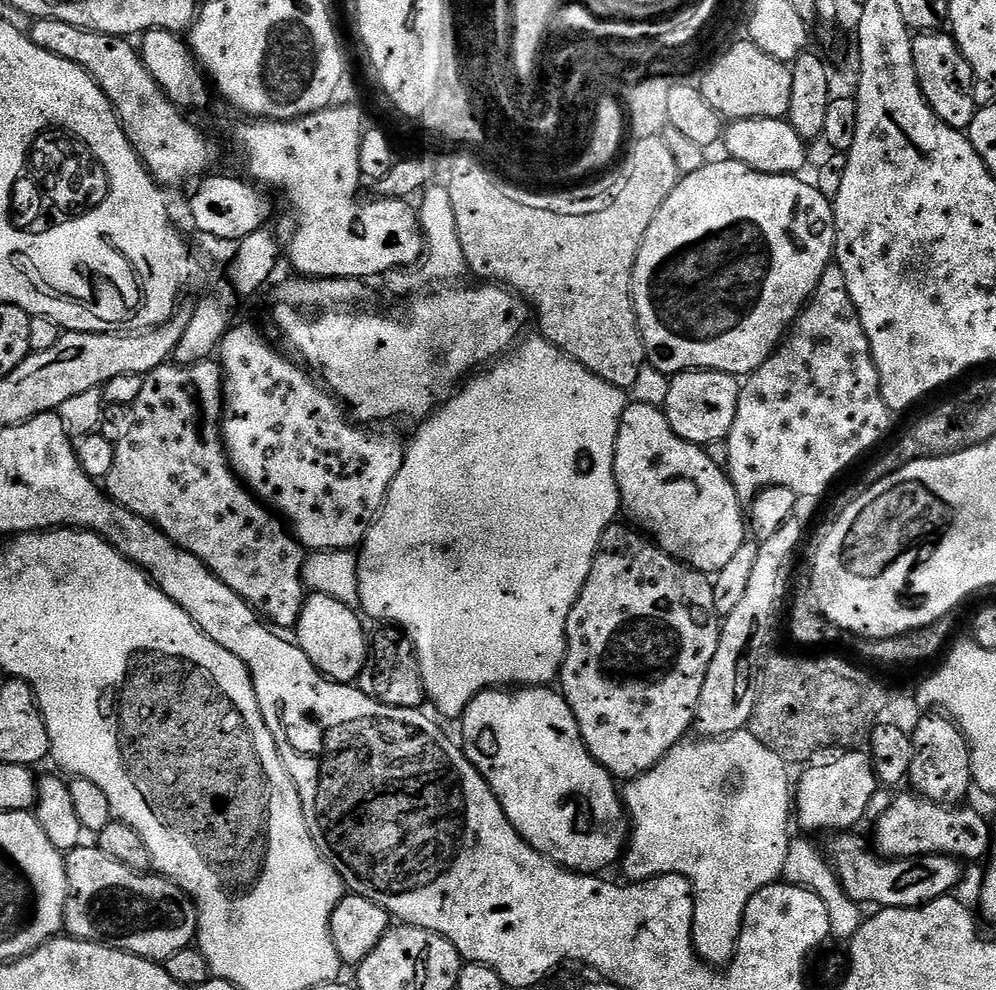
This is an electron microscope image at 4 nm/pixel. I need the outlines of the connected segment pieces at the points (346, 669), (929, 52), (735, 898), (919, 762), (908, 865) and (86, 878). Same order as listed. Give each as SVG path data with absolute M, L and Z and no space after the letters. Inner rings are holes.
M313 592L305 599L300 611L300 620L294 629L294 640L321 674L339 684L352 684L359 681L360 672L368 661L370 640L367 635L364 637L363 622L365 623L355 607L344 605L338 598L328 594Z
M947 31L926 32L917 35L912 42L914 70L918 86L928 105L946 122L946 126L966 130L974 122L978 105L976 102L976 80L972 76L970 62L960 53L956 39Z
M747 730L719 738L685 738L642 778L627 781L622 799L630 821L630 839L622 857L628 878L678 874L692 883L692 944L706 964L727 965L736 952L746 906L758 890L777 883L788 856L788 820L794 816L789 765Z
M924 714L924 717L916 724L916 729L911 729L912 757L910 758L910 770L907 783L912 784L911 791L915 795L932 800L935 804L947 804L956 806L968 791L973 791L972 763L970 762L970 750L966 738L960 733L960 727L955 720L944 714Z
M851 831L842 832L831 837L826 847L826 856L833 872L840 880L844 893L858 904L877 903L882 908L920 908L923 904L934 902L938 898L955 893L960 884L961 861L955 856L914 856L907 860L883 860L870 847L869 841L860 836L852 836Z
M81 846L67 853L64 858L64 865L66 866L66 878L68 879L68 901L64 911L63 931L71 936L73 940L89 940L95 944L106 944L109 948L120 948L124 952L141 956L143 960L157 962L168 960L170 954L178 954L178 950L193 947L200 926L196 904L174 882L170 882L166 877L159 874L141 874L130 870L126 866L122 866L122 862L114 862L114 858L110 858L110 854L102 854L102 850L95 846L89 846L89 848Z

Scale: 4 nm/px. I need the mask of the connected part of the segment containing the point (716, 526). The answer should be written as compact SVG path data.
M632 402L625 408L616 435L616 485L623 511L637 520L635 523L651 537L656 547L697 572L720 572L722 566L734 558L738 546L746 543L746 512L740 509L742 502L728 480L727 471L714 466L701 445L676 436L667 416L657 405L655 408L652 404Z

